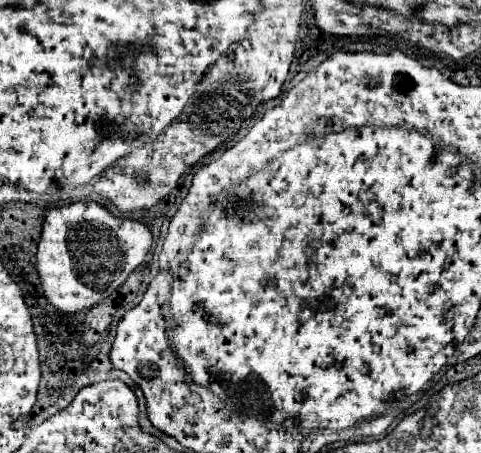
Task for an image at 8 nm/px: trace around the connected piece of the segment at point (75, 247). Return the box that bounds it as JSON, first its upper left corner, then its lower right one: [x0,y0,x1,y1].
[38,202,154,312]

